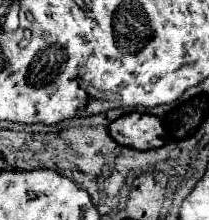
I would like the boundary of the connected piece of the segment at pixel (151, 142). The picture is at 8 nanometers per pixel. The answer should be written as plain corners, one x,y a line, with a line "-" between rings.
125,113
107,125
109,135
123,147
131,149
157,149
165,143
165,129
155,115

